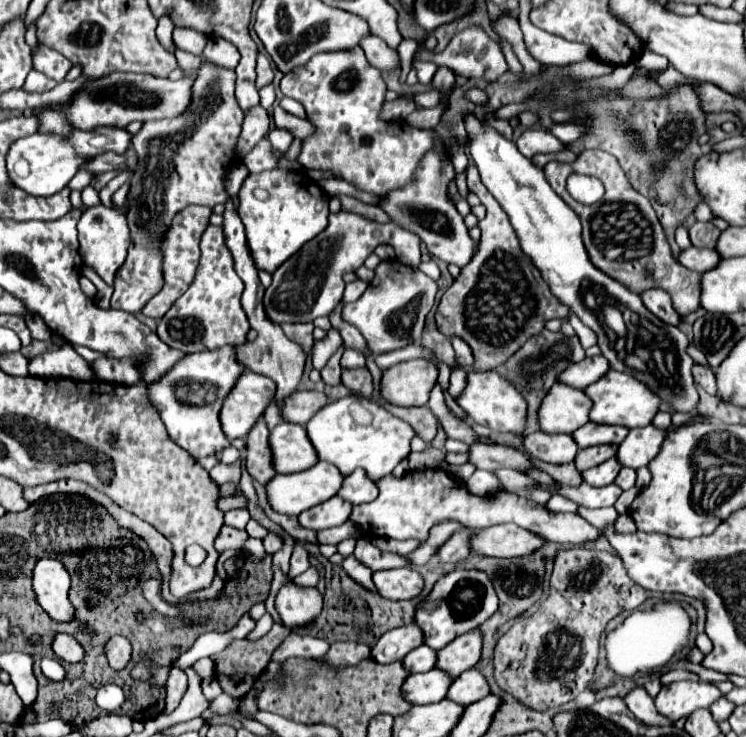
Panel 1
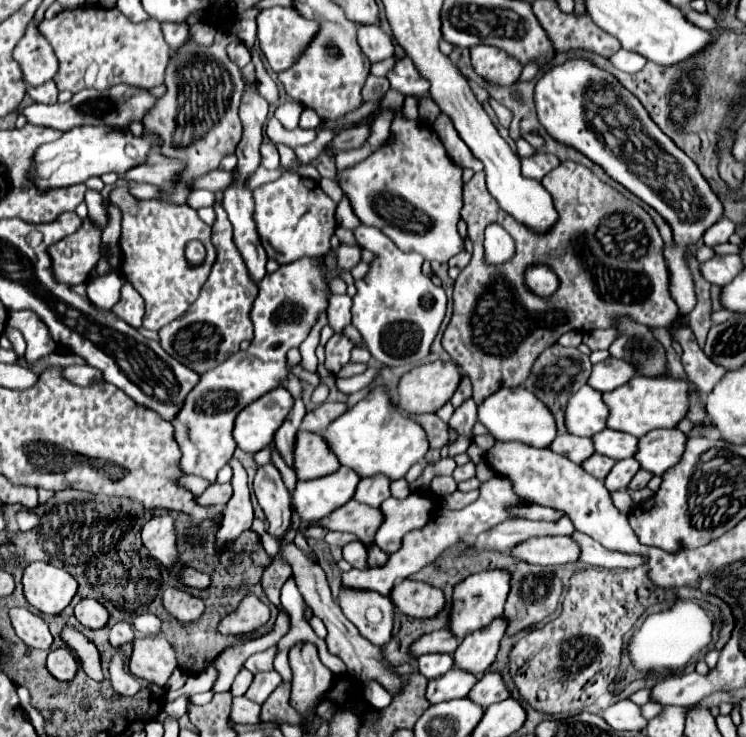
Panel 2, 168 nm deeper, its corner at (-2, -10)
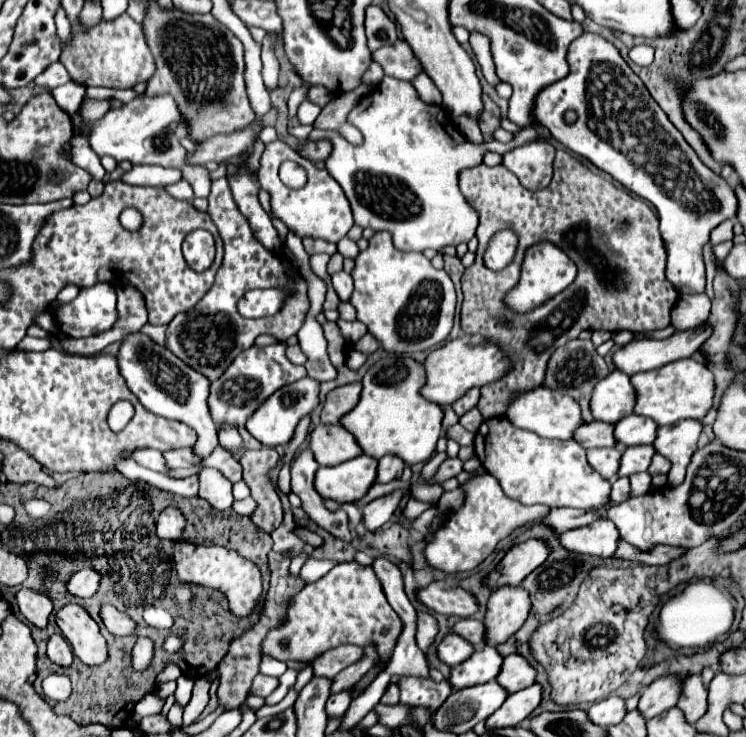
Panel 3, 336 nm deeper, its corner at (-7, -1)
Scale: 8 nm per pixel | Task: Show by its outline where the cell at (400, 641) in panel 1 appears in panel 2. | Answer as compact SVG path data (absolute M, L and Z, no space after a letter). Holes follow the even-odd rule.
M437 630L415 640L409 646L409 656L419 658L421 654L429 654L429 652L447 652L447 654L451 652L453 654L457 646L459 646L459 640L449 630Z

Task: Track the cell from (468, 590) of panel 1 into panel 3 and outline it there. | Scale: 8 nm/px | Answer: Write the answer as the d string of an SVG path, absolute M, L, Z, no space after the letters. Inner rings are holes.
M528 539L524 543L514 545L496 571L490 573L486 579L486 585L498 587L498 585L520 585L528 573L532 573L536 567L540 567L548 559L550 547L540 539Z

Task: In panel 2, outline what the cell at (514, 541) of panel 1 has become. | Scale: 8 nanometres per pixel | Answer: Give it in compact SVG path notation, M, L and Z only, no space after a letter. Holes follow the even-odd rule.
M569 536L529 538L527 542L513 546L511 556L539 566L555 566L555 564L577 562L579 546Z

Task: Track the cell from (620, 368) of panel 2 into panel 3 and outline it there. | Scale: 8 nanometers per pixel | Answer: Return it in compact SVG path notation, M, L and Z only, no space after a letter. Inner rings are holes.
M708 321L694 329L676 331L668 339L644 339L644 341L632 341L626 347L618 349L614 353L614 365L628 373L640 373L640 371L652 371L662 365L668 365L676 359L692 357L702 343L706 343L712 335L712 327Z

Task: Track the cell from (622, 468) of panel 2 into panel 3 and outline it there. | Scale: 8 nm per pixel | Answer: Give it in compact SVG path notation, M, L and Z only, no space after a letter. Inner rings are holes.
M636 445L636 447L626 447L624 455L622 455L622 463L618 469L620 477L630 477L638 471L646 471L652 455L656 453L654 445Z

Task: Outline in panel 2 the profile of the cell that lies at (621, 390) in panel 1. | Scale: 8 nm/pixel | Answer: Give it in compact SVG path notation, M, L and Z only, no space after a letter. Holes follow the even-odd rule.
M635 376L631 378L631 382L625 382L623 386L605 392L603 402L609 408L607 428L641 438L655 428L675 428L675 424L687 414L689 388L685 382L679 382L673 376L663 376L663 378Z

